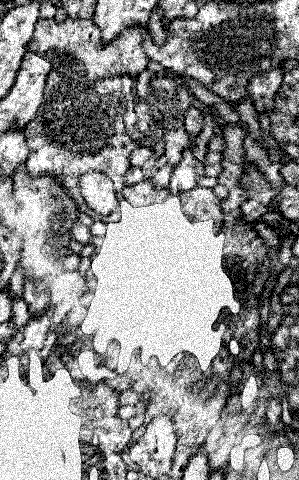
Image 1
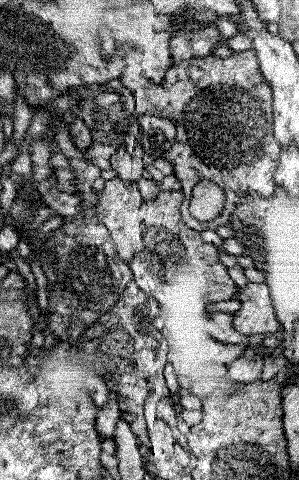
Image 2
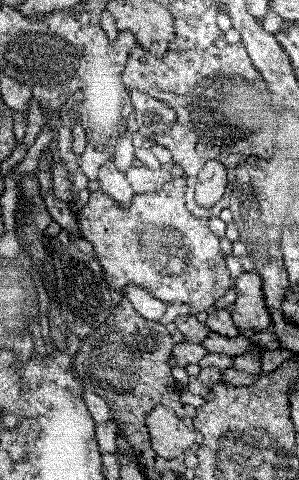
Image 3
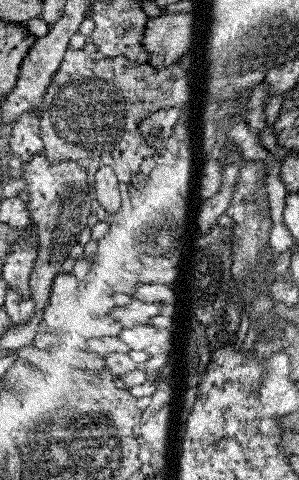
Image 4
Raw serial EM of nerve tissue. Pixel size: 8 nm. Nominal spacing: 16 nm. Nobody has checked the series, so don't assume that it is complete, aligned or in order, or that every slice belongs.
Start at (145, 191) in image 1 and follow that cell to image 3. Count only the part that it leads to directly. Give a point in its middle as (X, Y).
(154, 245)

